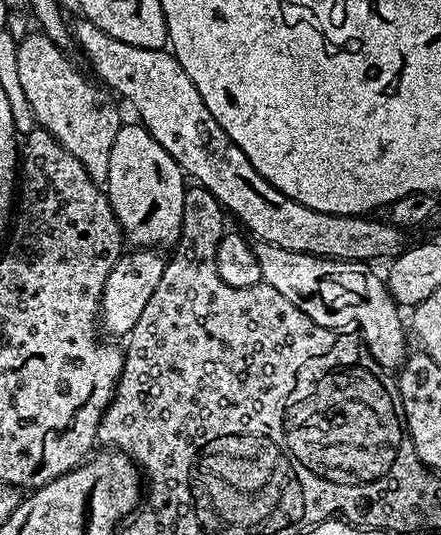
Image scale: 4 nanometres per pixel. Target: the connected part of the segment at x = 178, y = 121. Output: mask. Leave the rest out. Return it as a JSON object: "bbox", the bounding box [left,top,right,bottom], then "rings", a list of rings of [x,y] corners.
{"bbox":[73,17,409,264],"rings":[[[80,17],[78,21],[73,26],[73,38],[91,61],[94,77],[108,91],[119,93],[139,113],[138,121],[151,133],[153,140],[173,156],[184,175],[213,192],[224,211],[230,217],[232,214],[252,239],[277,244],[277,248],[289,248],[289,252],[368,264],[374,263],[374,258],[393,260],[403,253],[409,242],[408,235],[390,220],[378,222],[375,216],[317,212],[273,188],[273,184],[269,184],[269,180],[262,178],[253,164],[249,164],[245,152],[229,140],[221,124],[213,120],[213,112],[205,108],[205,100],[201,100],[197,84],[185,76],[185,68],[181,68],[174,54],[166,49],[137,48],[133,44],[113,40],[113,36],[101,32],[101,28],[88,18]]]}

